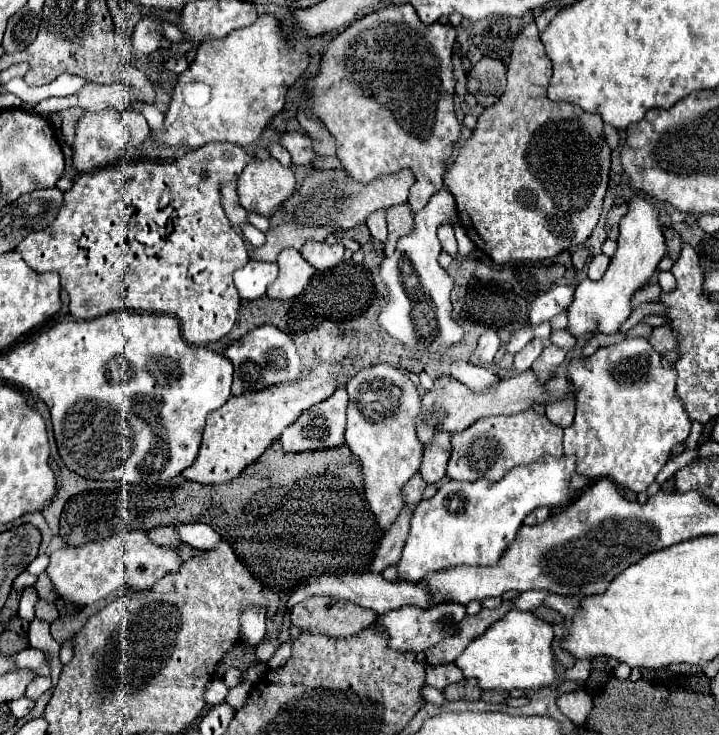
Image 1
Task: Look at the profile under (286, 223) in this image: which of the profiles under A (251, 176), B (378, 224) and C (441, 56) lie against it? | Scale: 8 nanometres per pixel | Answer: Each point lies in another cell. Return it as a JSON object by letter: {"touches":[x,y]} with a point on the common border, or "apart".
{"A":{"touches":[284,201]},"B":{"touches":[374,212]},"C":{"touches":[385,174]}}

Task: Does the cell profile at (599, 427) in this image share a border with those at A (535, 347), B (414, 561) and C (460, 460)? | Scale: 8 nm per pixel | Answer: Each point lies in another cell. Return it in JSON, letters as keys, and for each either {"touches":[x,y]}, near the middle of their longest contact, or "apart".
{"A":"apart","B":{"touches":[575,459]},"C":{"touches":[563,441]}}

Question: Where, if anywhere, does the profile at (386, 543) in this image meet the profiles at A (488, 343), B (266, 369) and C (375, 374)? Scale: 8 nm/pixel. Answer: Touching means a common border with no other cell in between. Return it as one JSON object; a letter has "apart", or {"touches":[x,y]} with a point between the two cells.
{"A":"apart","B":"apart","C":{"touches":[396,518]}}

